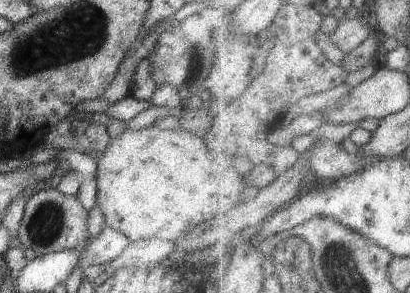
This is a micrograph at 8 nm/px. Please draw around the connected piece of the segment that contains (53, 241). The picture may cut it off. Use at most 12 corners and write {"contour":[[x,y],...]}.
{"contour":[[56,188],[29,196],[17,231],[37,256],[87,239],[87,210]]}

